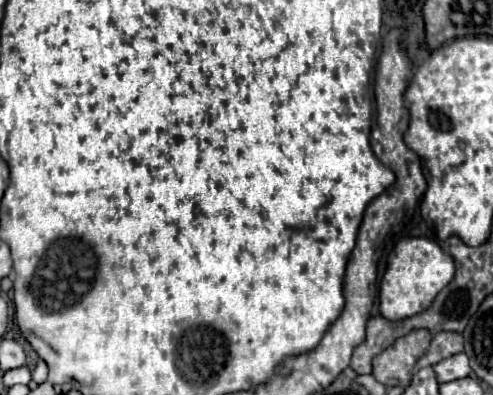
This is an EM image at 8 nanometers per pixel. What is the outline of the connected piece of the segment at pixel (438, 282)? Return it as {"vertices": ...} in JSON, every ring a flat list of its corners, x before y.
{"vertices":[[402,238,388,254,388,266,380,282,380,314,392,322,410,318,426,310,436,294,452,280,454,262,452,258,428,238]]}

